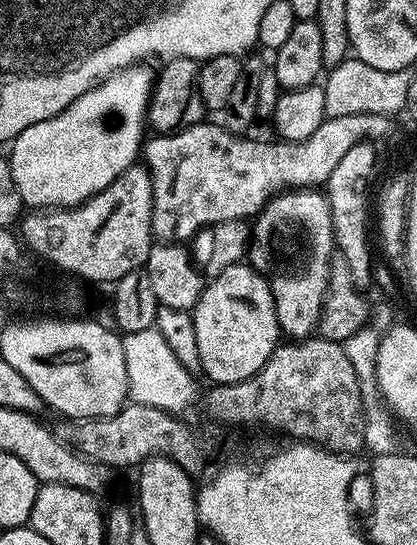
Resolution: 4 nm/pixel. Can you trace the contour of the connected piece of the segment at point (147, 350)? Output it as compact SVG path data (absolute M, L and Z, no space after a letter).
M156 327L148 328L142 332L130 332L124 337L125 361L127 362L127 382L129 383L129 396L137 398L140 392L145 392L149 384L157 384L157 408L164 412L182 414L193 403L198 403L197 384L192 380L192 375L187 374L186 368L175 358L175 352L171 346L167 346L167 340L163 334L159 334Z

